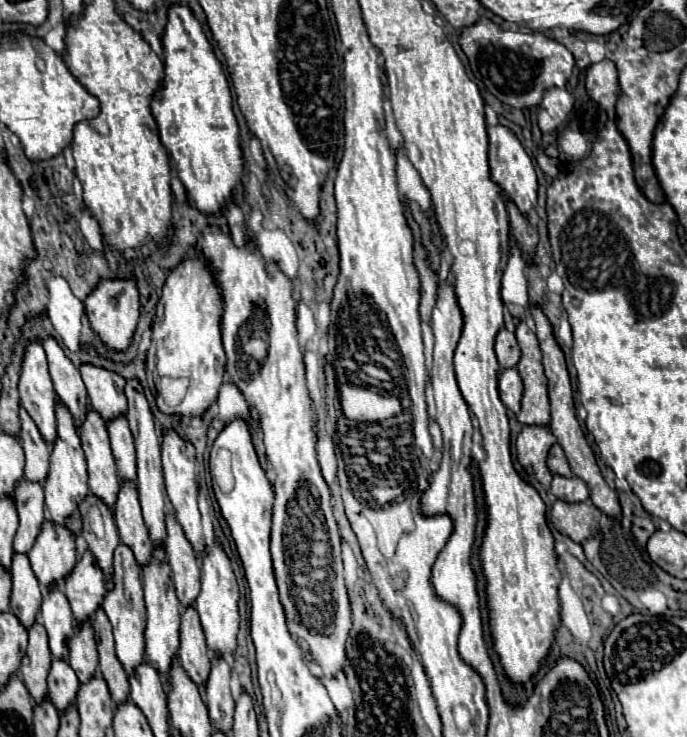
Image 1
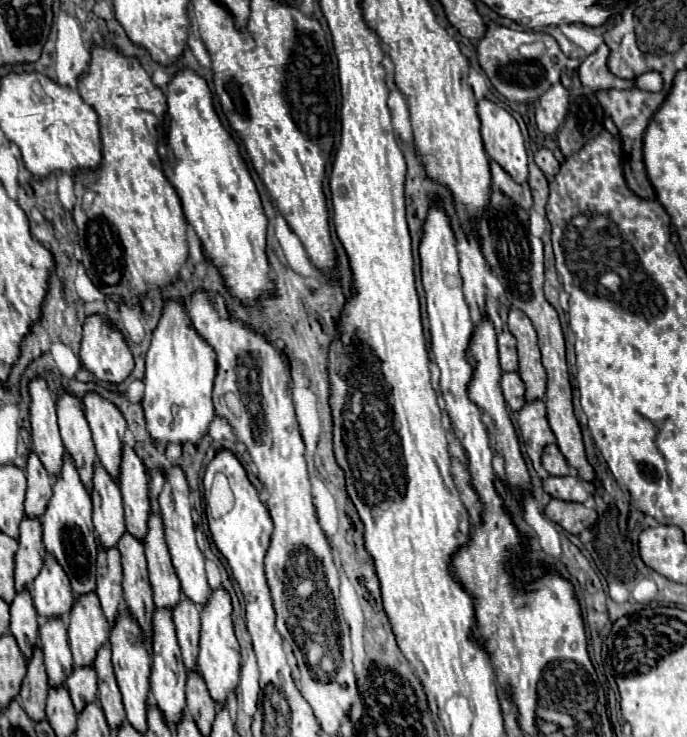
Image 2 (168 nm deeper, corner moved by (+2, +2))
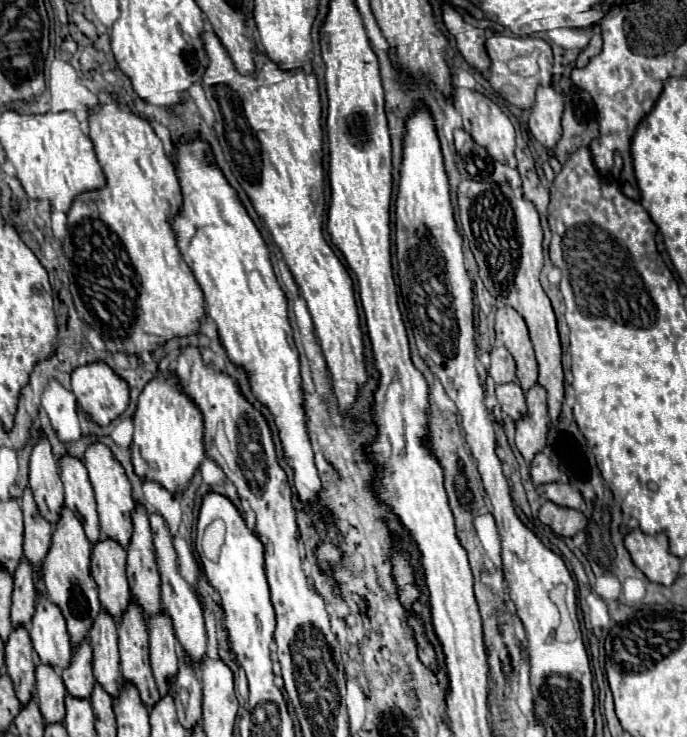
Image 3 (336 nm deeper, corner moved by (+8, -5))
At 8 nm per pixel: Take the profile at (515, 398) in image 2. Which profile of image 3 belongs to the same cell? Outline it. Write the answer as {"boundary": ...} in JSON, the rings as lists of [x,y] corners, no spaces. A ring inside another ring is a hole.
{"boundary":[[[510,382],[510,384],[500,384],[496,388],[496,398],[502,406],[502,412],[508,414],[512,420],[520,420],[526,414],[526,400],[524,400],[524,392],[518,384]]]}

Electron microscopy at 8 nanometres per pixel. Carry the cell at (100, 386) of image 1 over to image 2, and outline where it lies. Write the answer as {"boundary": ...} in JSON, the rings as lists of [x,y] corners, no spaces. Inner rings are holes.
{"boundary":[[[88,393],[84,397],[84,413],[92,431],[98,461],[100,465],[104,465],[104,471],[114,481],[118,481],[122,445],[126,437],[124,415],[116,409],[116,405],[112,405],[96,393]]]}

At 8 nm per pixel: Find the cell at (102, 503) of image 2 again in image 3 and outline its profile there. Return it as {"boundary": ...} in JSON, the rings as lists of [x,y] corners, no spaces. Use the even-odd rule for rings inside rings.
{"boundary":[[[114,538],[94,542],[92,576],[98,584],[102,608],[118,618],[126,608],[126,600],[130,600],[130,588],[126,580],[126,550]]]}

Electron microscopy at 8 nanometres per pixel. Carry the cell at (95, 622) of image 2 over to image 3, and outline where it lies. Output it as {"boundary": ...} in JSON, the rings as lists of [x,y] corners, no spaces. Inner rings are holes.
{"boundary":[[[84,638],[72,652],[70,666],[62,670],[62,680],[66,684],[66,690],[72,696],[90,698],[90,692],[96,680],[92,674],[92,646],[88,638]]]}

